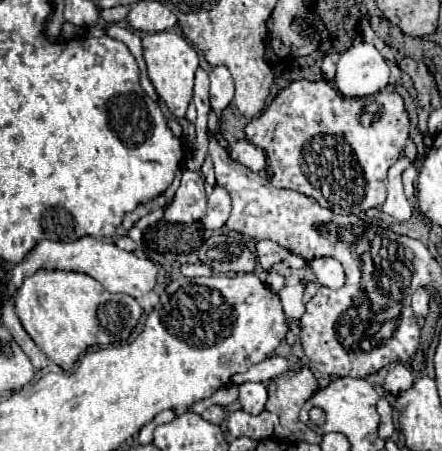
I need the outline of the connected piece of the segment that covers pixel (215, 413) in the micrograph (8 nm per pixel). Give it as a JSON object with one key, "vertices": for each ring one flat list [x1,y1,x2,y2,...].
{"vertices":[[212,405,212,407,208,407,208,409,202,413,202,419,218,425,218,423,224,419,224,409,222,409,220,405]]}

